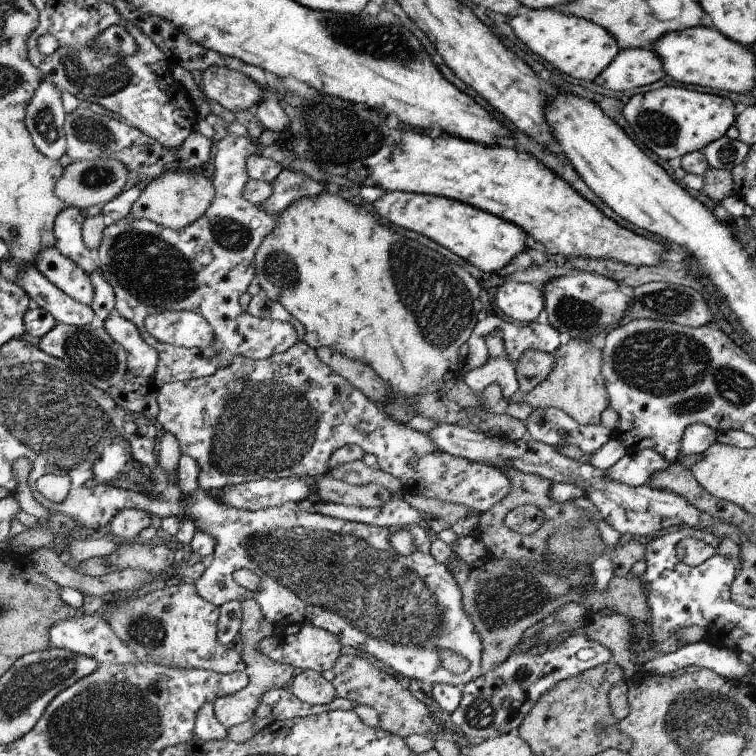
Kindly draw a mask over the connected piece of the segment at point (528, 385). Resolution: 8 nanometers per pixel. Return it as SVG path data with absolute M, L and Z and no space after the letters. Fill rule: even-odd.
M528 349L515 363L519 391L528 394L537 384L544 382L556 366L554 355L540 349Z

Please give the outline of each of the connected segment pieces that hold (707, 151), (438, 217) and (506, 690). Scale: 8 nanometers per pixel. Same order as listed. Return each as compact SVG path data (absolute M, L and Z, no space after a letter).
M724 135L708 144L701 152L706 156L706 162L710 167L731 171L748 156L750 146L740 139L730 139Z
M387 191L373 205L374 210L390 224L428 236L430 240L448 248L456 258L463 259L483 272L501 270L528 248L528 234L522 228L458 200L436 195Z
M570 635L564 642L560 643L555 650L545 654L530 654L529 651L518 652L517 650L494 671L486 675L479 675L463 686L462 701L458 709L450 714L454 724L460 727L460 734L470 738L482 738L486 741L507 733L514 728L519 728L532 708L542 699L543 695L551 692L557 685L568 678L587 672L589 669L605 664L612 657L611 653L598 642L586 635Z

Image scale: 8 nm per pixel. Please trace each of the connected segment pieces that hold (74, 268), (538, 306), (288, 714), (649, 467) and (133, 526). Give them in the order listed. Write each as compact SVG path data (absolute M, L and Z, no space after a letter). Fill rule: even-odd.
M55 247L45 249L37 259L37 270L65 294L84 305L92 305L96 288L92 277Z
M505 281L495 294L498 308L512 320L534 322L544 309L544 292L539 284Z
M286 688L271 689L261 696L261 704L266 704L272 709L272 716L275 720L293 720L299 717L312 715L312 706L304 704L294 696L293 692Z
M654 450L628 451L615 466L605 472L605 476L630 487L640 487L654 472L669 465Z
M125 509L119 511L111 522L112 537L122 542L139 540L139 534L152 525L152 518L145 511Z

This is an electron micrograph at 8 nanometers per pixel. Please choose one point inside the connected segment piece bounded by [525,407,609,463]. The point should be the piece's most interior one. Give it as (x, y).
(552, 426)

